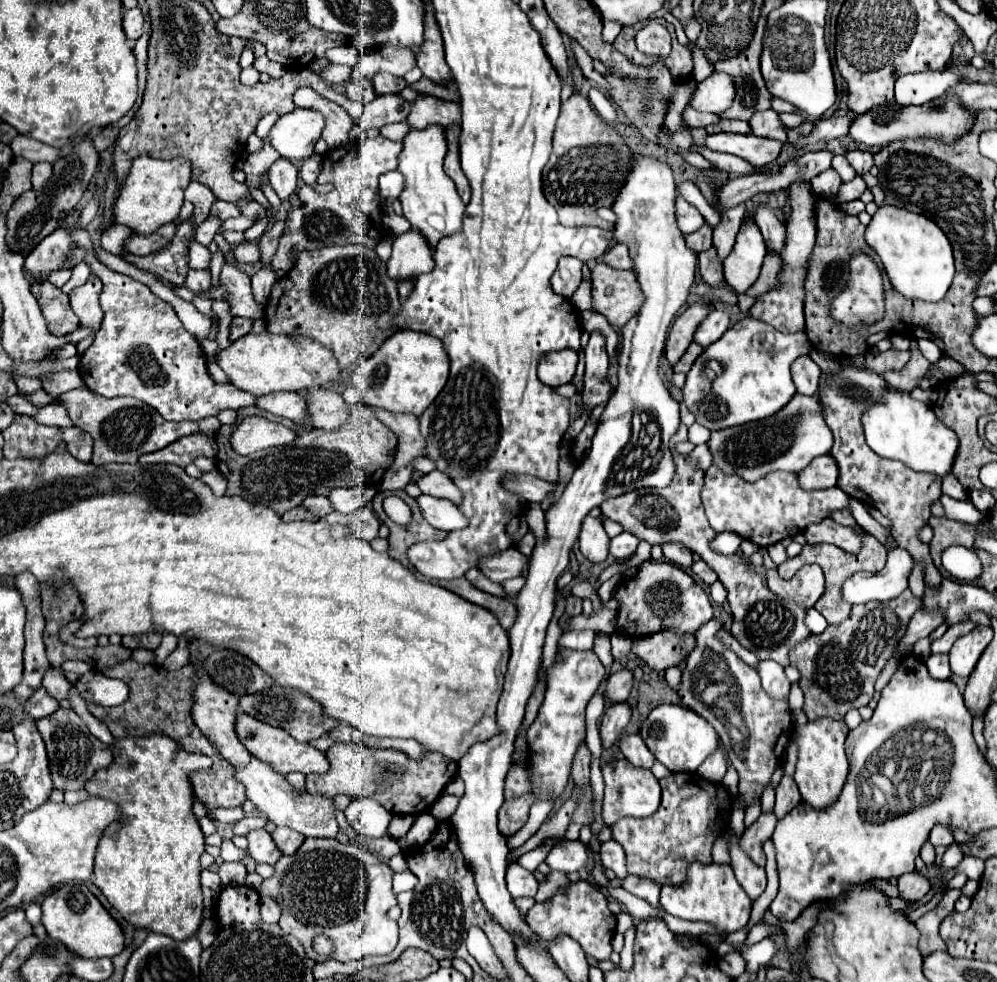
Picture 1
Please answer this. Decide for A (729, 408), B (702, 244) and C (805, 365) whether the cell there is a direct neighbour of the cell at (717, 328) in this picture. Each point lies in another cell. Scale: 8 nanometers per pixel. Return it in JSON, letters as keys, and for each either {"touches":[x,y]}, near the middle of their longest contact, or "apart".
{"A":{"touches":[721,336]},"B":"apart","C":"apart"}

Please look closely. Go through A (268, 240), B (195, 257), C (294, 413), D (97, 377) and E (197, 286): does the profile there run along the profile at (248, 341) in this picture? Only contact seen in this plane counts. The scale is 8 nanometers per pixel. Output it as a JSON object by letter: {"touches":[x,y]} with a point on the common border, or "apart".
{"A":"apart","B":"apart","C":{"touches":[281,390]},"D":{"touches":[242,390]},"E":"apart"}

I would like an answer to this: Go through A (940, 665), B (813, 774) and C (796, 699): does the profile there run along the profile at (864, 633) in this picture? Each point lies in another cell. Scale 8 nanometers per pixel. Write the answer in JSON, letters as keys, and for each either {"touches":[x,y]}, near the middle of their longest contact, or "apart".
{"A":"apart","B":{"touches":[825,717]},"C":{"touches":[802,694]}}

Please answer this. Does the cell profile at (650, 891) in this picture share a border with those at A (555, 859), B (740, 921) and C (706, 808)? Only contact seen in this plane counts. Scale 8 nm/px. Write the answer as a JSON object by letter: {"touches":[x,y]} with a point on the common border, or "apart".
{"A":"apart","B":{"touches":[659,897]},"C":{"touches":[646,877]}}

